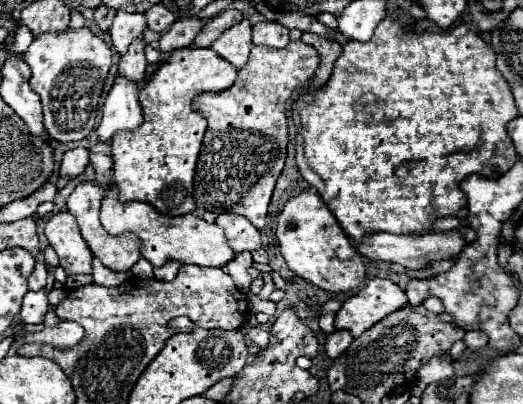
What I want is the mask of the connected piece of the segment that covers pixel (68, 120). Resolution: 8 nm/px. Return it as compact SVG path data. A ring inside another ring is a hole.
M68 28L66 32L58 34L40 34L34 38L30 48L24 52L24 62L30 66L32 76L30 76L30 86L40 94L42 98L42 110L44 110L44 126L50 138L58 142L72 142L72 140L82 140L90 134L96 122L96 110L98 110L98 100L102 94L102 84L96 80L96 86L64 86L66 74L72 74L72 66L88 66L98 72L98 78L104 80L112 66L112 48L90 28L80 28L72 30Z

